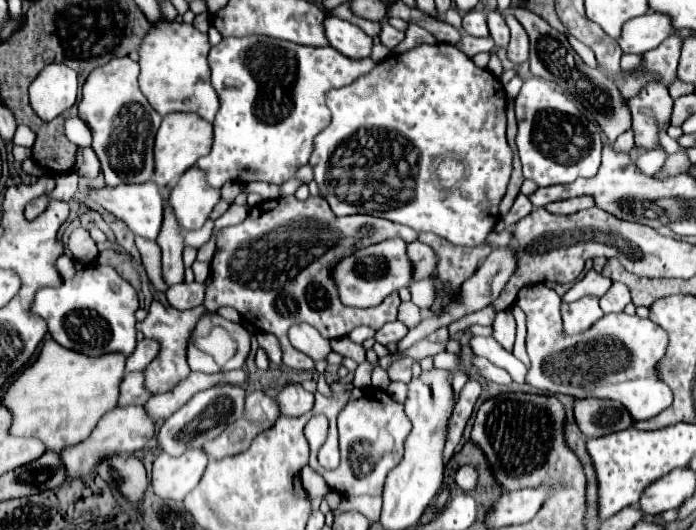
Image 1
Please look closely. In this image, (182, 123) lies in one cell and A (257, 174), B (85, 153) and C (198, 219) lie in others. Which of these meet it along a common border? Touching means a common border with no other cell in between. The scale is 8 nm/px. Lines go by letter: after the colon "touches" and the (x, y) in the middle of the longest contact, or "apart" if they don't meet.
A: touches (212, 143)
B: apart
C: touches (183, 172)

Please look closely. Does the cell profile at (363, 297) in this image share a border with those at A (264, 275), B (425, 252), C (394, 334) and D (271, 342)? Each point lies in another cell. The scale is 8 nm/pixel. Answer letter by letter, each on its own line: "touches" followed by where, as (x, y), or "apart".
A: touches (355, 252)
B: touches (409, 261)
C: apart
D: apart

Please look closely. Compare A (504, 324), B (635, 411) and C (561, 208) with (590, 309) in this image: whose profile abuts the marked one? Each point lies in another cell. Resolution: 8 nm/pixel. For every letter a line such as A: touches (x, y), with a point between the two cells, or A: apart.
A: apart
B: touches (579, 332)
C: apart

